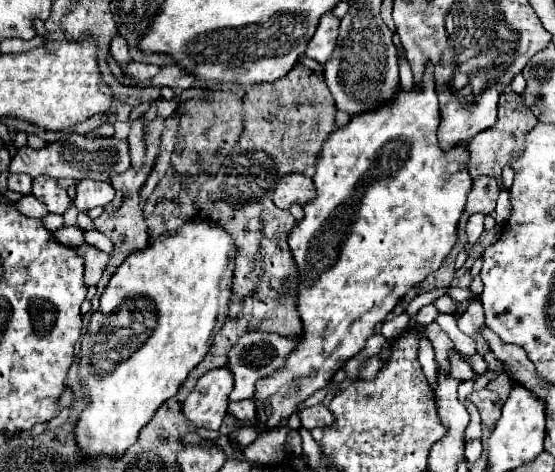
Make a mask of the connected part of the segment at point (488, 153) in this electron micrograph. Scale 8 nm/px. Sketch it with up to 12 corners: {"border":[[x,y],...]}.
{"border":[[504,88],[498,120],[468,144],[468,172],[500,178],[538,124],[524,98]]}

